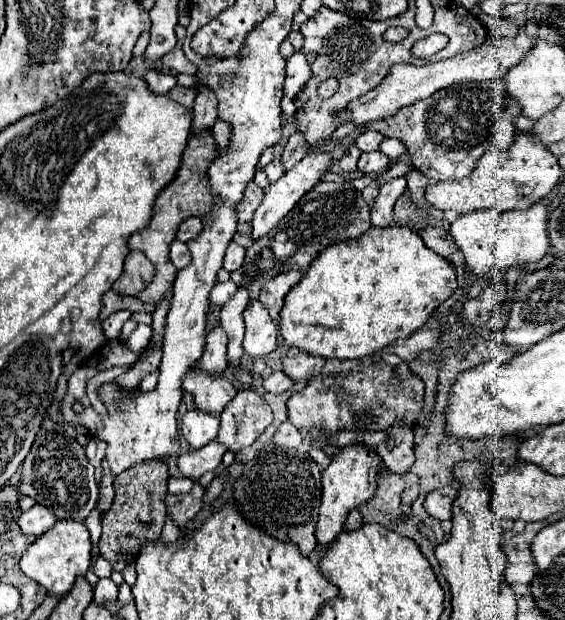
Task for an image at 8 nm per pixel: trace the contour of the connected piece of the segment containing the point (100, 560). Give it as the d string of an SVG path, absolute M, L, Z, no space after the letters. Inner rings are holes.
M101 554L96 557L96 563L94 563L94 573L98 579L104 579L104 577L110 577L112 571L122 571L127 566L126 561L120 561L117 563L108 563Z

